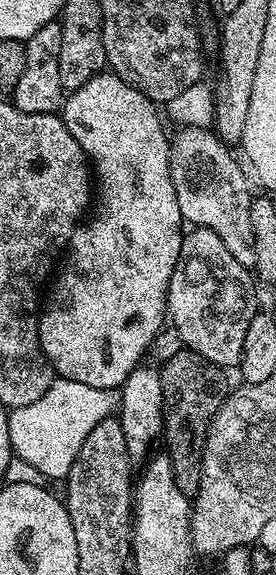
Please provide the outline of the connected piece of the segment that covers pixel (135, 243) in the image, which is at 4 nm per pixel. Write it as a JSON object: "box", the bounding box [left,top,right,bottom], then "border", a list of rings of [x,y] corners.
{"box":[39,72,185,391],"border":[[[104,72],[93,76],[85,84],[81,84],[81,88],[70,91],[66,95],[65,101],[61,107],[61,117],[65,128],[69,128],[69,132],[73,132],[73,140],[77,140],[77,144],[81,144],[81,148],[87,153],[90,165],[93,167],[94,177],[97,179],[97,201],[93,206],[93,213],[90,215],[91,223],[86,226],[86,224],[80,224],[75,227],[75,231],[71,233],[71,240],[69,243],[69,249],[66,251],[65,258],[71,261],[71,278],[59,278],[55,282],[55,287],[51,290],[51,299],[46,299],[45,305],[42,307],[39,316],[39,339],[41,340],[41,348],[45,352],[45,356],[49,361],[51,361],[51,367],[55,370],[56,375],[61,378],[68,378],[69,380],[77,380],[77,384],[89,384],[89,388],[101,388],[102,390],[113,390],[118,391],[122,387],[123,381],[129,376],[129,372],[133,372],[136,367],[138,367],[143,361],[143,353],[150,351],[152,349],[153,343],[156,338],[159,337],[160,330],[164,329],[165,326],[165,315],[167,314],[167,293],[169,292],[169,280],[173,276],[173,268],[177,264],[179,259],[179,253],[181,252],[181,244],[183,243],[183,236],[185,233],[185,223],[183,217],[181,216],[181,208],[177,208],[177,192],[173,192],[173,180],[171,179],[171,144],[169,141],[169,134],[163,131],[164,119],[161,117],[159,119],[159,114],[157,111],[156,103],[151,102],[144,96],[141,92],[137,92],[137,88],[133,88],[129,84],[125,84],[125,80],[121,80],[117,75]]]}

